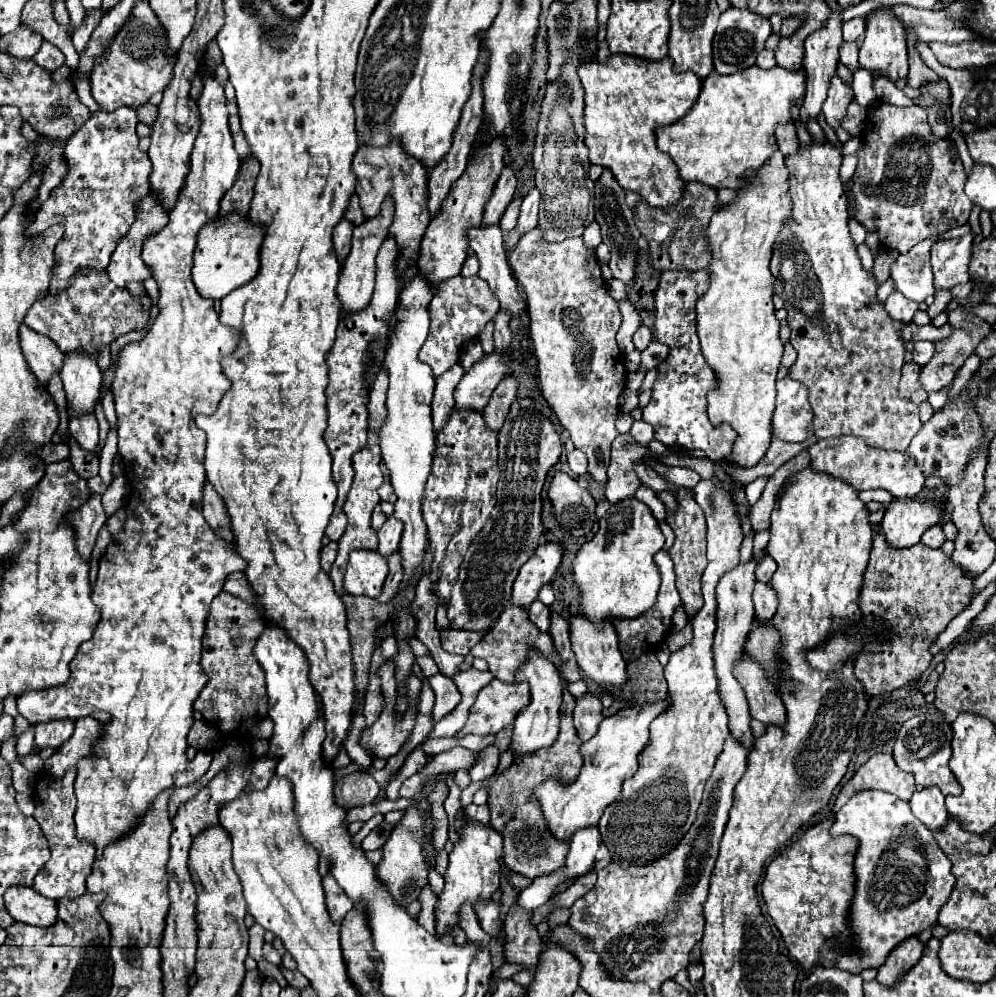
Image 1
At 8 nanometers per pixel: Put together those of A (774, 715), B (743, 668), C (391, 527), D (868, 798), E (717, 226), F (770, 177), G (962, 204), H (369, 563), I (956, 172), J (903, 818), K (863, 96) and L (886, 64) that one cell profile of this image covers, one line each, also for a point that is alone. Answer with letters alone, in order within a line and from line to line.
A B
C
D J
E F
G I
H
K
L

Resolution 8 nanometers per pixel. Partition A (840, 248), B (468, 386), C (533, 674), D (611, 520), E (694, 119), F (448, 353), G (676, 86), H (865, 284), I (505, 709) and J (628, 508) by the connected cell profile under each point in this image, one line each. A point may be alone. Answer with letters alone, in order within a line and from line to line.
A H
B
C
D J
E
F
G
I

